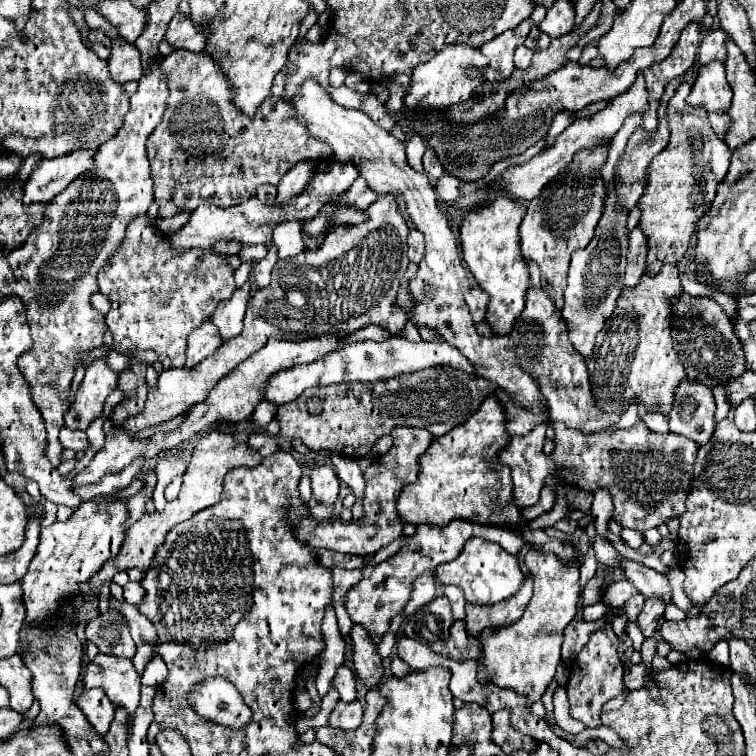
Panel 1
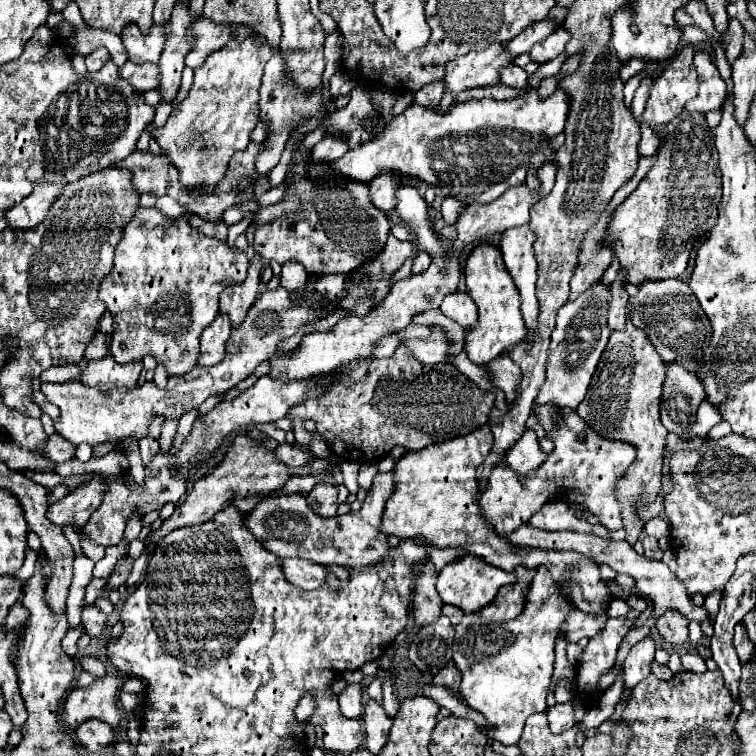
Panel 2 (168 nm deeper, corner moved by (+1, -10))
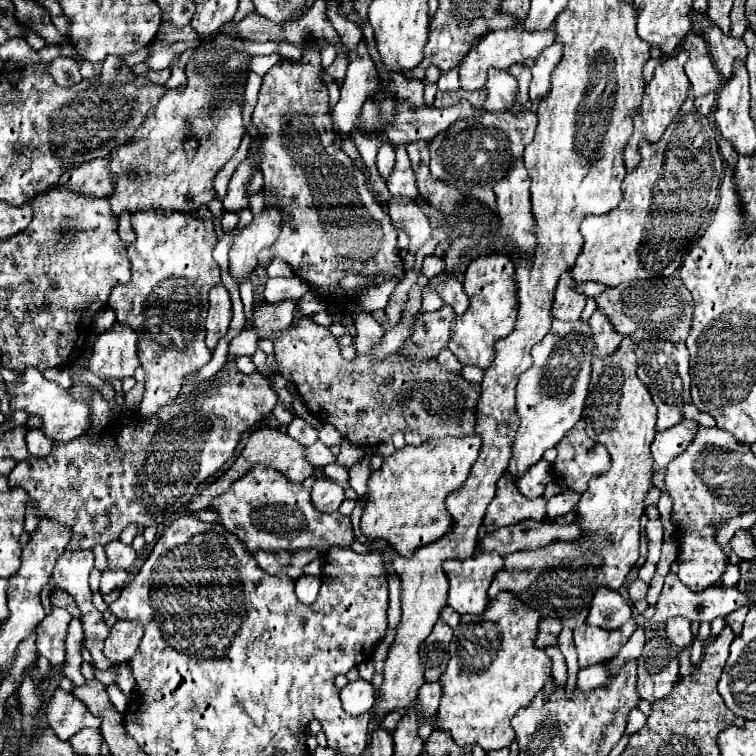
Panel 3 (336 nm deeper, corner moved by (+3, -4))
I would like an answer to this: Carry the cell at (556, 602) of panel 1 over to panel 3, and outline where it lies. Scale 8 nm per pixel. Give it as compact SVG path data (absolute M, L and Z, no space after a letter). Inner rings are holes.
M500 591L480 617L462 615L450 641L450 663L440 677L444 695L434 727L448 729L460 747L478 743L484 751L510 747L514 729L510 719L544 689L552 659L536 647L542 613L522 603L514 593Z

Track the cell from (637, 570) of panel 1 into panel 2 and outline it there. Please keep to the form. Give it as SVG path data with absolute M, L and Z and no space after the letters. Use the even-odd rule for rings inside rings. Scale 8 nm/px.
M668 611L666 615L662 615L656 623L658 633L662 635L662 639L670 645L682 645L688 641L688 619L684 615L678 615L674 611Z

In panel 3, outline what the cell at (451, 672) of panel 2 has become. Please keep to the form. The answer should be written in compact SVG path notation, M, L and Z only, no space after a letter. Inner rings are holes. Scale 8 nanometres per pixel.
M424 683L420 687L420 693L418 693L418 699L420 699L420 713L424 717L430 717L432 713L436 713L438 709L438 703L440 703L440 697L442 697L442 689L440 689L440 683Z

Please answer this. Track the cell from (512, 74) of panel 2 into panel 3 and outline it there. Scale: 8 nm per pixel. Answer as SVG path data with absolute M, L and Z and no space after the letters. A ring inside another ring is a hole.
M488 69L488 83L484 85L488 91L488 99L484 101L484 109L488 111L504 111L510 107L522 107L516 101L518 79L506 69Z

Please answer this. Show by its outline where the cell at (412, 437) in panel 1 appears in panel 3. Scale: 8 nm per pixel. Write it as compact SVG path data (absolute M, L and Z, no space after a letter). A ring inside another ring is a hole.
M256 465L252 467L242 479L238 479L226 493L212 499L210 507L216 507L220 513L220 523L226 527L226 531L234 533L244 541L244 545L256 553L256 549L264 551L300 551L300 549L318 549L322 555L328 553L332 547L350 547L354 541L354 529L350 523L350 517L342 517L338 511L332 515L320 513L310 503L310 489L306 489L300 483L290 483L282 473L278 473L272 467Z

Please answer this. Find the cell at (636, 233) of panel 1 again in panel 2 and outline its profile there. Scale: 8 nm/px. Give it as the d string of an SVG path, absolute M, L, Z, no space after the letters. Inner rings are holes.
M622 271L618 273L616 281L610 287L610 309L608 309L608 327L610 331L624 331L626 325L626 301L628 293L624 291L624 281L622 281Z

